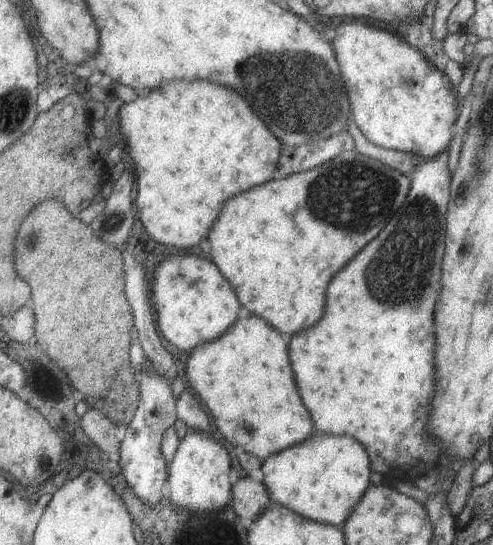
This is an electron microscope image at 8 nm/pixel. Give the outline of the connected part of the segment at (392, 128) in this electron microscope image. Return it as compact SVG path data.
M343 21L335 27L335 37L330 41L332 45L335 59L339 63L339 69L341 69L342 82L348 97L350 105L350 113L353 115L355 125L361 131L362 135L373 143L373 145L379 145L387 149L397 149L397 151L410 151L421 156L422 159L432 158L436 153L444 150L448 147L449 140L452 138L453 131L449 130L451 124L457 118L457 101L455 100L457 89L453 88L449 78L439 71L416 47L409 45L403 39L393 35L393 33L386 30L379 29L379 27L371 27L371 25L365 25L365 23L359 23L359 21Z

